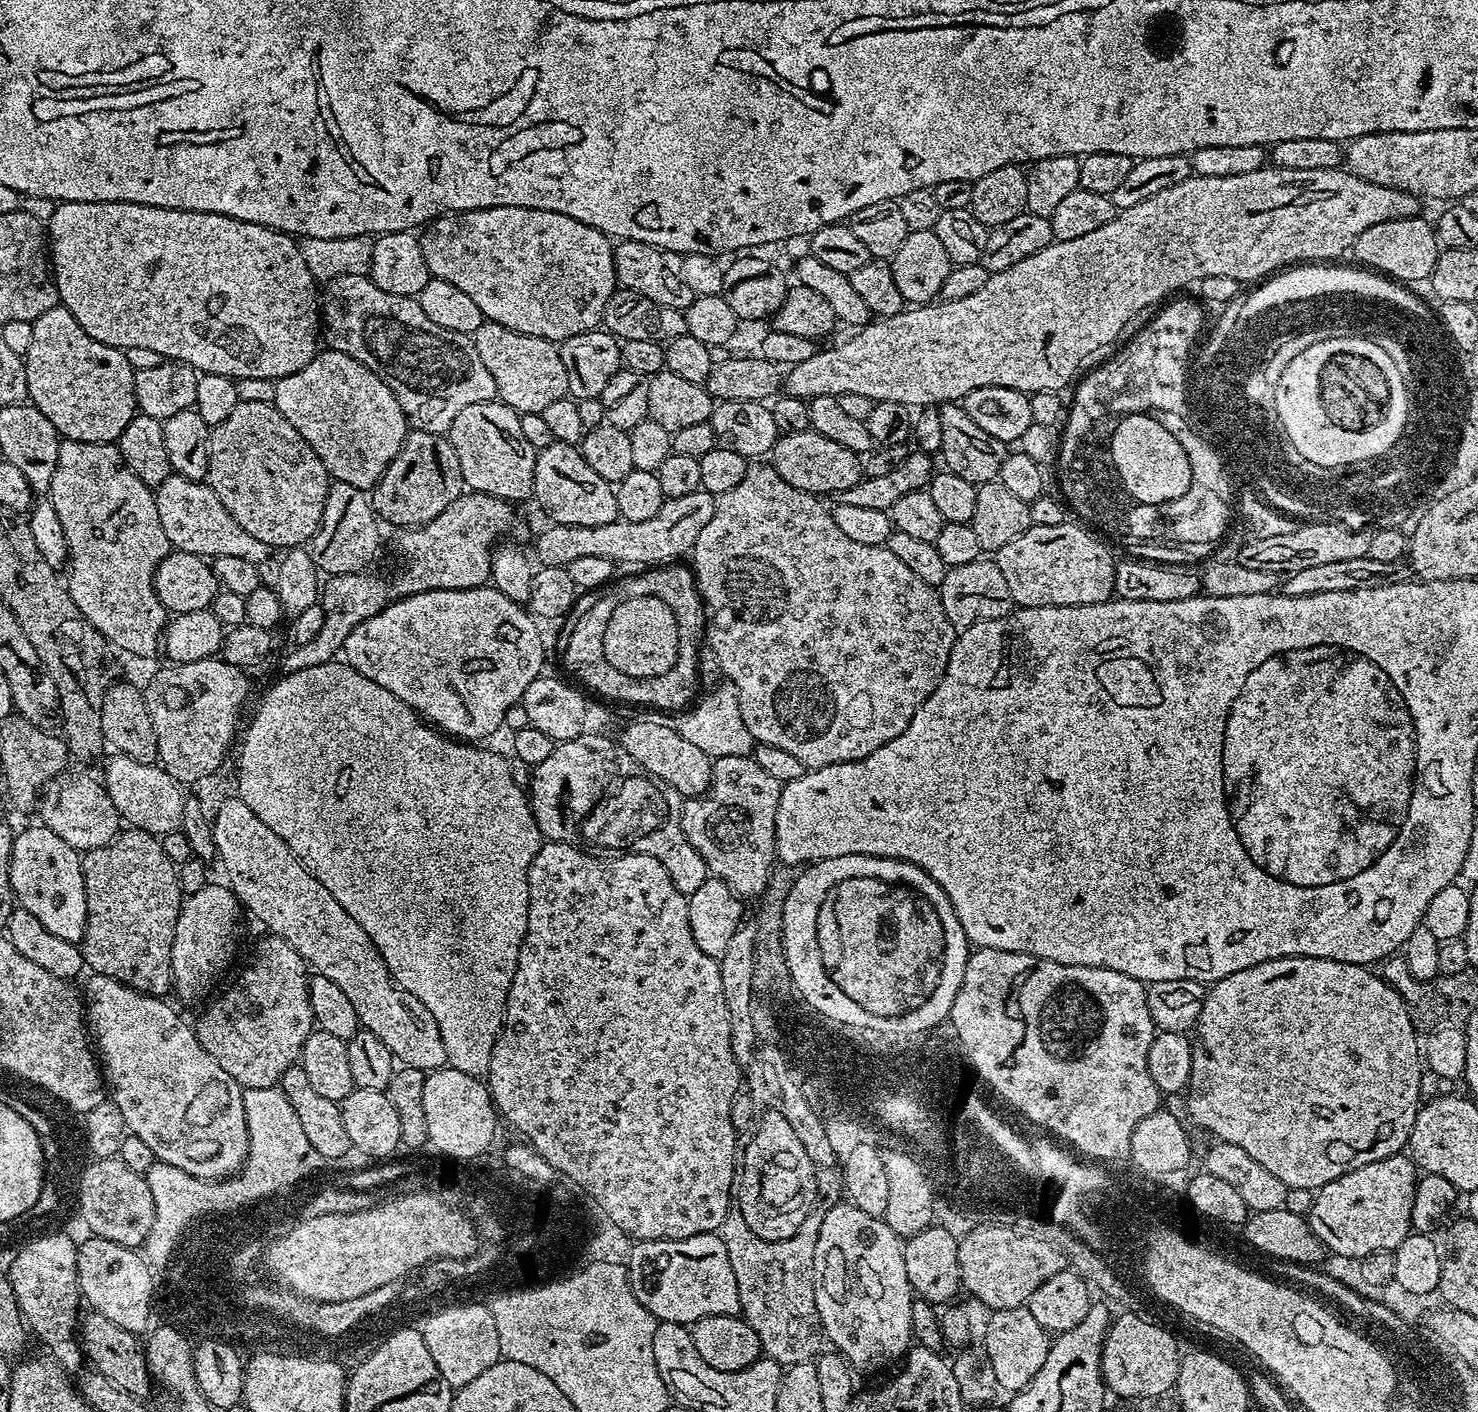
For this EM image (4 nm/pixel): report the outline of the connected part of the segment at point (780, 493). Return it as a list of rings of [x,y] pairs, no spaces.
[[[752,462],[747,467],[746,478],[742,478],[734,490],[726,490],[716,496],[714,518],[706,522],[690,553],[690,564],[710,617],[706,624],[706,636],[710,644],[712,640],[712,652],[721,670],[728,675],[725,676],[727,683],[738,690],[742,722],[746,722],[746,730],[750,730],[756,744],[769,744],[778,750],[786,750],[808,770],[861,760],[886,746],[886,742],[894,742],[894,738],[910,726],[922,702],[934,694],[946,674],[958,629],[947,618],[939,591],[922,582],[922,578],[917,578],[895,554],[890,554],[885,545],[866,546],[863,542],[853,542],[847,534],[842,534],[829,505],[824,505],[819,495],[790,486],[790,482],[786,482],[786,478],[782,478],[771,463]]]

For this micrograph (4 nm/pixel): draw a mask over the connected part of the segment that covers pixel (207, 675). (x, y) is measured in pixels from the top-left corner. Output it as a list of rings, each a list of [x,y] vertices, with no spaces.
[[[213,658],[210,660],[199,660],[198,662],[186,662],[185,664],[169,663],[168,668],[160,668],[148,680],[148,685],[143,685],[142,691],[144,694],[144,701],[146,702],[146,710],[150,710],[150,722],[154,722],[154,735],[158,737],[158,754],[156,759],[159,767],[163,768],[166,774],[170,774],[170,778],[174,778],[176,783],[181,786],[187,784],[196,784],[199,780],[204,780],[207,776],[212,776],[224,764],[224,759],[228,756],[228,747],[237,739],[238,730],[236,734],[236,727],[240,724],[240,715],[244,712],[244,703],[248,700],[248,695],[252,692],[252,684],[249,673],[243,672],[236,666],[230,666],[225,663],[222,658]]]

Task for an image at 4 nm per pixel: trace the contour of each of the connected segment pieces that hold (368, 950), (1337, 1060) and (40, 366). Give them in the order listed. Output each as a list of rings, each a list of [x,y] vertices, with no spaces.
[[[238,798],[222,801],[216,816],[214,812],[211,817],[211,822],[218,864],[224,867],[224,872],[228,875],[226,883],[246,909],[247,915],[249,912],[254,919],[261,920],[268,927],[271,935],[294,946],[294,950],[298,950],[298,954],[315,975],[330,978],[330,982],[343,990],[347,1000],[354,1006],[354,1011],[358,1013],[361,1029],[374,1034],[374,1038],[382,1038],[386,1050],[390,1050],[401,1065],[420,1068],[425,1074],[445,1067],[448,1064],[446,1045],[442,1042],[438,1022],[434,1022],[434,1014],[430,1014],[430,1010],[426,1010],[426,1006],[422,1006],[422,1002],[418,1002],[418,998],[414,998],[410,990],[396,982],[382,954],[378,954],[370,934],[366,934],[366,930],[362,930],[362,926],[358,926],[358,922],[354,922],[354,918],[350,918],[350,914],[346,914],[342,906],[338,906],[334,894],[330,894],[330,890],[326,890],[326,886],[322,886],[322,882],[318,882],[318,878],[314,878],[314,874],[310,874],[310,870],[302,866],[290,846],[286,846],[286,842],[282,842],[282,838],[278,838],[278,834],[274,834],[274,830],[266,826],[266,822],[261,822],[256,817],[254,810],[250,810],[250,806],[246,806],[246,802]]]
[[[1283,956],[1277,960],[1267,960],[1258,966],[1250,966],[1246,970],[1238,970],[1238,974],[1230,974],[1226,978],[1216,981],[1204,993],[1204,1001],[1202,1002],[1202,1010],[1200,1018],[1196,1021],[1194,1035],[1191,1037],[1192,1043],[1192,1073],[1189,1075],[1186,1087],[1186,1095],[1188,1094],[1188,1116],[1200,1128],[1205,1128],[1210,1135],[1216,1136],[1217,1141],[1225,1144],[1233,1144],[1239,1146],[1241,1150],[1246,1150],[1246,1154],[1250,1154],[1250,1158],[1254,1158],[1254,1162],[1258,1162],[1258,1166],[1270,1170],[1270,1174],[1274,1174],[1274,1178],[1282,1178],[1282,1182],[1287,1188],[1311,1188],[1318,1190],[1326,1182],[1338,1179],[1342,1174],[1346,1174],[1351,1168],[1358,1166],[1366,1166],[1370,1162],[1376,1162],[1381,1156],[1395,1156],[1405,1151],[1408,1139],[1410,1138],[1410,1130],[1414,1126],[1414,1118],[1416,1117],[1416,1109],[1420,1107],[1422,1101],[1420,1091],[1418,1090],[1418,1078],[1422,1067],[1422,1044],[1418,1039],[1416,1027],[1412,1025],[1412,1019],[1408,1013],[1408,1007],[1402,1002],[1402,998],[1398,993],[1390,987],[1379,975],[1376,976],[1365,965],[1351,964],[1350,962],[1338,962],[1337,960],[1327,960],[1326,958],[1314,958],[1313,956]]]
[[[63,306],[46,310],[37,320],[32,321],[34,339],[30,350],[24,355],[26,372],[27,399],[50,422],[54,422],[56,431],[66,440],[78,442],[94,442],[95,444],[116,444],[122,430],[137,415],[136,395],[134,394],[135,371],[124,357],[123,351],[111,348],[86,334],[82,326],[78,326],[78,318],[70,314]]]

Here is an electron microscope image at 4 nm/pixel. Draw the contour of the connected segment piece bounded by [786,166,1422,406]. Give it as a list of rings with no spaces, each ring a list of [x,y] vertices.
[[[1265,166],[1254,170],[1254,174],[1234,174],[1226,178],[1206,178],[1193,174],[1190,178],[1186,178],[1186,182],[1178,182],[1178,186],[1170,186],[1170,190],[1161,190],[1159,194],[1154,194],[1154,198],[1146,198],[1146,202],[1138,202],[1138,206],[1119,209],[1113,220],[1106,222],[1106,226],[1101,226],[1099,230],[1094,230],[1090,234],[1082,234],[1082,238],[1056,240],[1050,246],[1046,246],[1046,250],[1038,250],[1038,254],[1030,254],[1030,258],[1022,258],[1022,262],[1010,266],[1010,270],[991,273],[986,286],[982,286],[982,290],[977,290],[975,294],[970,294],[970,298],[962,298],[962,302],[946,300],[908,306],[903,312],[893,316],[881,316],[873,319],[863,328],[853,331],[852,337],[842,341],[837,348],[821,347],[815,355],[806,358],[806,362],[798,362],[792,368],[787,369],[786,392],[789,396],[801,398],[813,396],[835,396],[838,398],[842,394],[866,394],[866,398],[870,398],[874,402],[885,400],[909,406],[939,406],[960,402],[965,396],[969,396],[971,392],[982,386],[1013,388],[1025,394],[1060,392],[1068,383],[1071,385],[1085,371],[1084,363],[1095,352],[1102,351],[1107,344],[1114,343],[1123,334],[1124,327],[1143,308],[1167,301],[1169,297],[1176,294],[1171,294],[1171,292],[1176,292],[1179,288],[1187,289],[1202,278],[1221,276],[1222,278],[1234,278],[1241,282],[1247,282],[1247,280],[1260,282],[1272,276],[1277,270],[1299,265],[1301,262],[1335,261],[1337,259],[1335,256],[1342,255],[1347,248],[1349,251],[1355,245],[1357,238],[1370,226],[1374,226],[1378,222],[1390,222],[1398,218],[1421,215],[1420,204],[1422,205],[1422,200],[1419,196],[1409,192],[1399,192],[1390,186],[1371,184],[1343,167],[1330,170],[1286,170],[1285,168]]]

